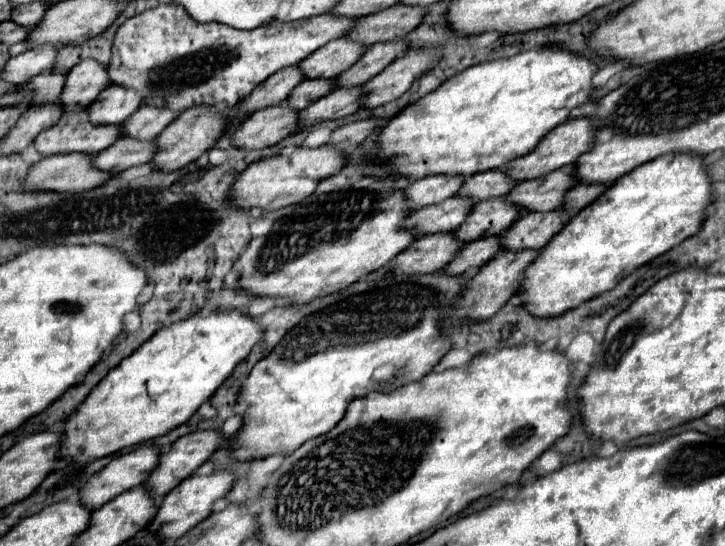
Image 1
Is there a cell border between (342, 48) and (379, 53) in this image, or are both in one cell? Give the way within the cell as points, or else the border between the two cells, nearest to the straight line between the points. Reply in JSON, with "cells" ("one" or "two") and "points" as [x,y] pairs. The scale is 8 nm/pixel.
{"cells":"two","points":[[335,79],[344,70],[353,67],[362,57],[362,54],[365,54],[367,47]]}

